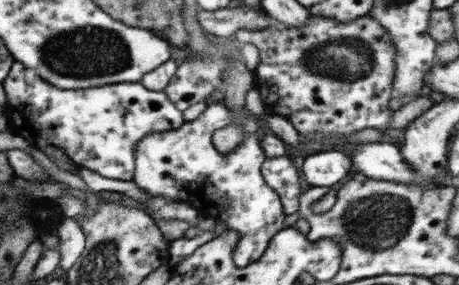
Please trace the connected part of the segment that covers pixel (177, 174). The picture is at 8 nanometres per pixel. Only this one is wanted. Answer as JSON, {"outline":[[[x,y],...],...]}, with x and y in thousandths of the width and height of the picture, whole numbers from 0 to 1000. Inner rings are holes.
{"outline":[[[464,361],[418,425],[405,425],[390,453],[340,460],[307,484],[294,512],[294,607],[290,635],[325,684],[410,712],[436,754],[468,765],[473,779],[490,779],[495,807],[512,807],[525,821],[523,849],[512,863],[508,909],[514,933],[529,937],[558,919],[580,877],[595,821],[619,800],[623,751],[606,677],[582,649],[569,607],[571,572],[582,551],[569,516],[569,481],[562,481],[562,418],[545,407],[516,414],[488,368]],[[501,432],[523,432],[532,446],[529,495],[501,540],[479,540],[464,509],[464,470]]]}

